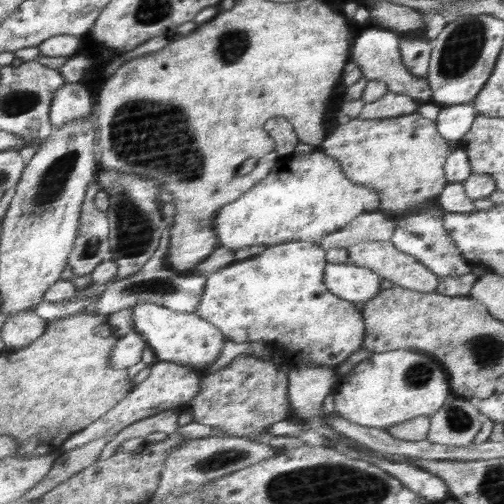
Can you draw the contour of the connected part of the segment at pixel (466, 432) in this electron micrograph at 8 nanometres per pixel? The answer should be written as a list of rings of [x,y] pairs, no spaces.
[[[460,395],[450,396],[445,405],[430,417],[431,424],[427,438],[432,443],[468,445],[475,440],[476,435],[487,420],[487,417],[481,413],[481,409],[474,407],[466,398],[461,398]]]

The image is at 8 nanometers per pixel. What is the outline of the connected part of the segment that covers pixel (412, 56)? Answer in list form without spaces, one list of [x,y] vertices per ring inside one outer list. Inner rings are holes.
[[[399,37],[399,54],[401,55],[401,62],[408,71],[420,77],[428,78],[429,61],[431,58],[431,45],[428,39],[420,37],[412,37],[412,39],[402,39]]]

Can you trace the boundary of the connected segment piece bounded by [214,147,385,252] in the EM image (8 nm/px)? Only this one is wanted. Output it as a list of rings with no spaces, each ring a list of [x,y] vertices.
[[[315,147],[312,153],[308,154],[308,158],[295,160],[289,157],[288,159],[284,160],[284,162],[277,162],[276,165],[272,167],[269,175],[265,179],[262,179],[262,181],[258,182],[258,184],[254,186],[253,190],[250,190],[237,201],[230,202],[230,204],[224,204],[222,208],[216,212],[216,218],[214,218],[214,229],[216,229],[218,240],[220,241],[220,245],[218,247],[222,246],[226,249],[234,249],[234,252],[236,252],[236,249],[242,249],[248,245],[266,244],[271,247],[290,241],[318,242],[318,240],[322,240],[322,237],[329,236],[330,233],[338,232],[338,229],[345,228],[350,221],[356,217],[360,217],[362,213],[374,211],[385,213],[381,210],[381,196],[378,195],[378,192],[374,188],[370,188],[368,185],[358,185],[358,183],[354,182],[353,179],[346,177],[346,173],[341,169],[341,163],[338,162],[336,157],[330,156],[328,153],[326,153],[326,151],[320,149],[320,147]]]

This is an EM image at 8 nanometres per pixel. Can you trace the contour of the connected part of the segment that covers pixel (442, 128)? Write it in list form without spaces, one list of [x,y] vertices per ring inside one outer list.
[[[472,103],[457,105],[440,105],[435,123],[440,136],[448,141],[459,141],[472,126],[477,116]]]

